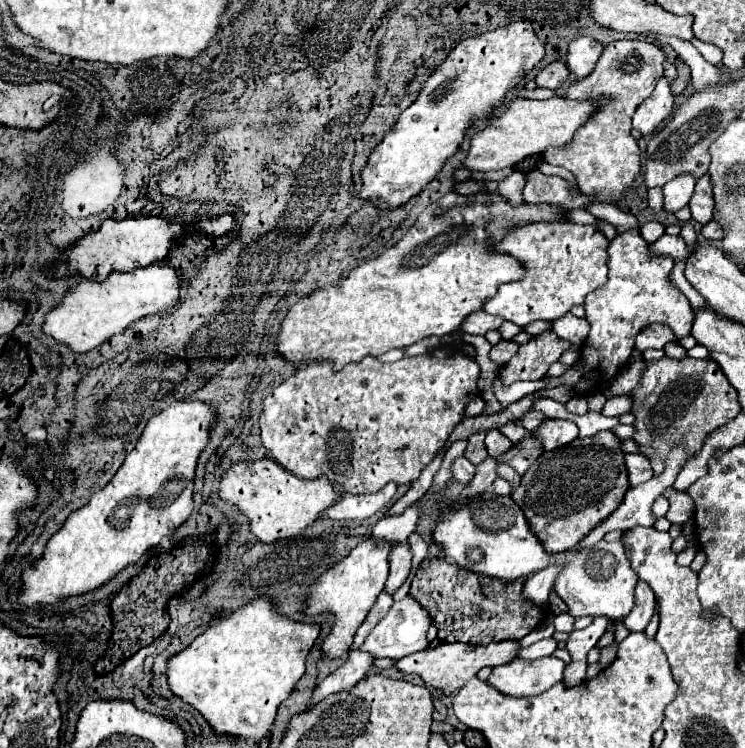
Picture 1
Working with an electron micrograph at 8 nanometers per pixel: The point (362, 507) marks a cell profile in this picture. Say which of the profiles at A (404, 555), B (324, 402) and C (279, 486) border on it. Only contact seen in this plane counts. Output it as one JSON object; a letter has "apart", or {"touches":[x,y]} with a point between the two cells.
{"A":"apart","B":{"touches":[370,492]},"C":{"touches":[330,505]}}

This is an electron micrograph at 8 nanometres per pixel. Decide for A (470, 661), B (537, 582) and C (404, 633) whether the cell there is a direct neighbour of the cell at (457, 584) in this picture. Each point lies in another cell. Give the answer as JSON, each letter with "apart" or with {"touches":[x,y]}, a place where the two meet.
{"A":{"touches":[480,644]},"B":{"touches":[528,600]},"C":{"touches":[421,607]}}

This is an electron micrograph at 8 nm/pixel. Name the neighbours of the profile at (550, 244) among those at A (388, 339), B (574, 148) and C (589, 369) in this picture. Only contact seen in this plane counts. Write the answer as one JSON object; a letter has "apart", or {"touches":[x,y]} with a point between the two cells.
{"A":{"touches":[507,281]},"B":"apart","C":{"touches":[607,274]}}

